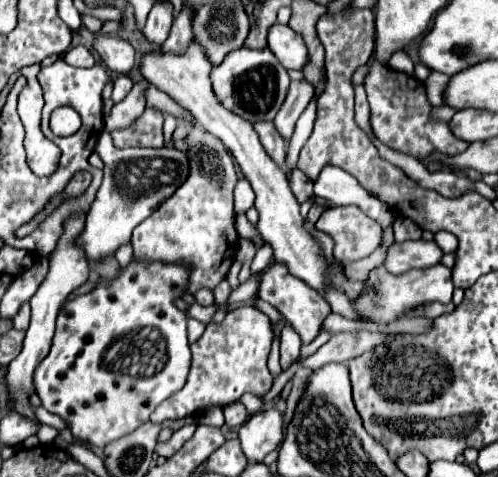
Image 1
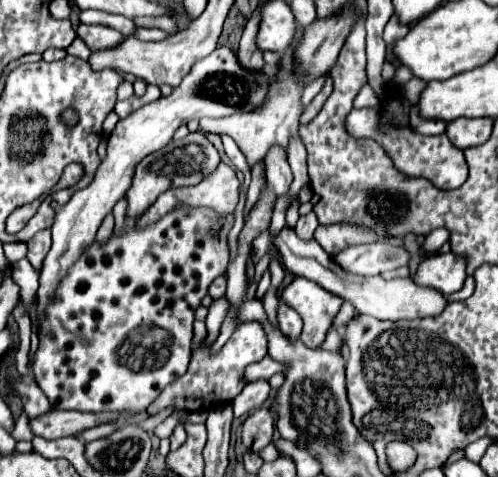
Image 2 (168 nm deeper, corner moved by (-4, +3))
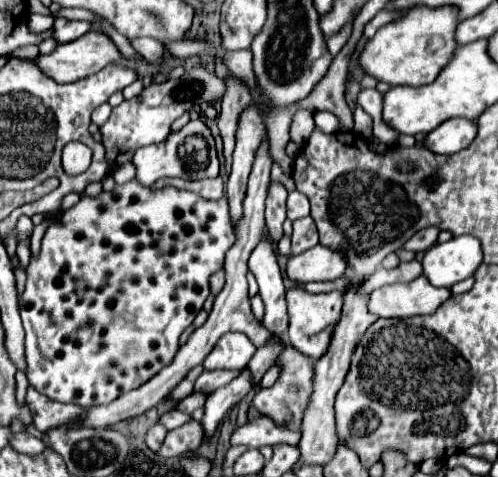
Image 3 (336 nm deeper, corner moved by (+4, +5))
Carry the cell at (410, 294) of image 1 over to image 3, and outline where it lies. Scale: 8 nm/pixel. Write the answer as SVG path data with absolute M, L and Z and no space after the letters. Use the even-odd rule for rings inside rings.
M472 235L452 237L442 245L432 245L424 259L424 275L434 287L452 287L468 279L482 263L480 241Z

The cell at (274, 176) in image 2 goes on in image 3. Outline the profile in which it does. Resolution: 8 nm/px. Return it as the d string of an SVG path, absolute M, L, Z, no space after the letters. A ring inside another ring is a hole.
M270 183L266 199L266 227L272 243L278 243L282 237L282 223L286 219L286 195L288 191L280 183Z

